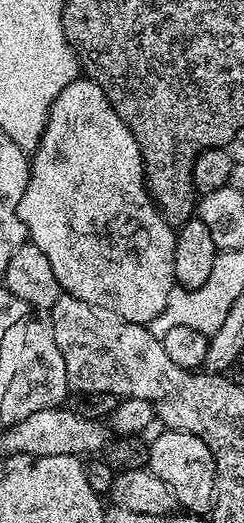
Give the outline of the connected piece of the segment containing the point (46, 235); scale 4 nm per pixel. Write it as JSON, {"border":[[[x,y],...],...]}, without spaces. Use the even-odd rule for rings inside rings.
{"border":[[[85,77],[73,79],[59,93],[56,101],[50,107],[50,116],[46,122],[42,139],[38,143],[38,148],[32,152],[30,180],[24,189],[24,197],[20,197],[18,215],[26,224],[29,242],[41,249],[44,255],[48,257],[48,261],[52,261],[52,273],[56,273],[56,279],[65,294],[76,297],[80,301],[88,301],[101,307],[107,307],[112,313],[116,313],[121,319],[129,323],[149,325],[165,309],[168,297],[173,293],[176,286],[174,282],[174,254],[176,253],[178,237],[175,228],[168,222],[165,214],[160,210],[159,204],[148,190],[142,144],[138,142],[138,138],[130,131],[129,125],[119,117],[114,106],[110,104],[110,99],[106,96],[106,87],[97,78],[94,79],[85,79]]]}

